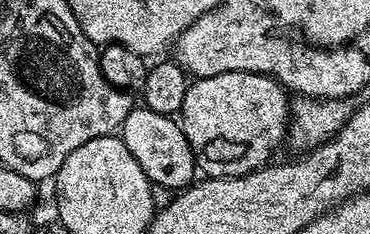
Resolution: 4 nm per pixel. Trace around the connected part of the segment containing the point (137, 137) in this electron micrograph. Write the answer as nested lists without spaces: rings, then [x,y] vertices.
[[[134,107],[127,119],[123,119],[119,136],[127,151],[135,155],[135,163],[143,167],[143,175],[147,175],[152,184],[174,191],[193,184],[198,168],[191,151],[191,143],[187,143],[187,135],[183,135],[180,124],[173,117],[159,115],[144,107]]]

